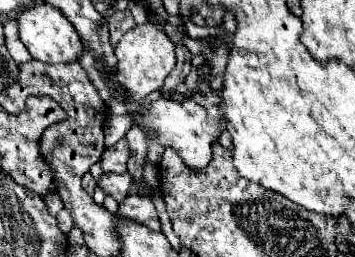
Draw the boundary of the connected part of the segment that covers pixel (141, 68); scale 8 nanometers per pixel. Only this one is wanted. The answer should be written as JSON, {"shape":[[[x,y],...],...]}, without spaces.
{"shape":[[[147,22],[143,26],[135,26],[131,32],[127,32],[127,36],[123,36],[123,40],[117,44],[117,58],[119,58],[117,72],[111,78],[121,88],[127,88],[127,96],[131,96],[131,100],[139,102],[157,88],[161,88],[163,80],[173,70],[175,44],[169,40],[169,36],[163,30]]]}

